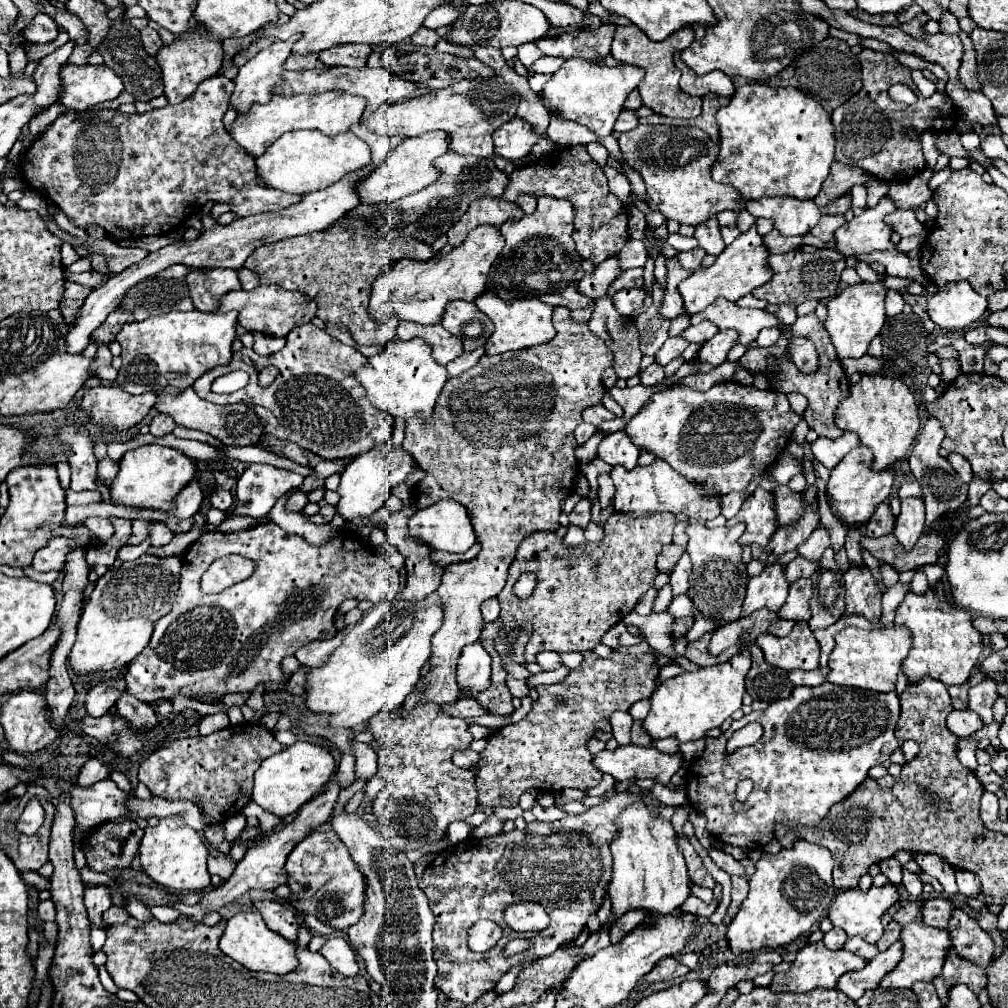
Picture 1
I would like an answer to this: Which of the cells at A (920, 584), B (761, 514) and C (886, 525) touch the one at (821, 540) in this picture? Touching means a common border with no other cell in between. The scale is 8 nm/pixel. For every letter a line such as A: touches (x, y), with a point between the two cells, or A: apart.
A: apart
B: apart
C: apart

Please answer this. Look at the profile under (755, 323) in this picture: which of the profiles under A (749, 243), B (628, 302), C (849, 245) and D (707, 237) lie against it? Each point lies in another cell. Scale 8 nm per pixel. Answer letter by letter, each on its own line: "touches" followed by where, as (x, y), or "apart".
A: touches (712, 303)
B: apart
C: apart
D: apart

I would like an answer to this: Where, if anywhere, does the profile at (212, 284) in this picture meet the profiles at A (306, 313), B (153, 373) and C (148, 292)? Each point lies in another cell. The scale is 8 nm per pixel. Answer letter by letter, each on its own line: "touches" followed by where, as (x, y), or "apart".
A: touches (227, 293)
B: touches (205, 311)
C: touches (189, 289)

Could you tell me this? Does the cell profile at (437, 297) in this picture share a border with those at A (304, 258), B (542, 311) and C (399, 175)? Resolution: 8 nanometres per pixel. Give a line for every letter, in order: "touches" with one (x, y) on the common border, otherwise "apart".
A: touches (380, 275)
B: touches (480, 294)
C: apart

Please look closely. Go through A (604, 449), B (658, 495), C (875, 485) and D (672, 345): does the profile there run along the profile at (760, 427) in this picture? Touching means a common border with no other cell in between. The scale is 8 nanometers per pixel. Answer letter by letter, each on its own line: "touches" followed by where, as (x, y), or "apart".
A: touches (631, 439)
B: touches (678, 471)
C: apart
D: apart

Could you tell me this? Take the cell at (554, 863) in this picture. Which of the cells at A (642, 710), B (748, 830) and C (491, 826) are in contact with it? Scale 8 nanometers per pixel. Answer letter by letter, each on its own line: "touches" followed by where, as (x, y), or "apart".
A: apart
B: touches (687, 793)
C: touches (487, 835)

